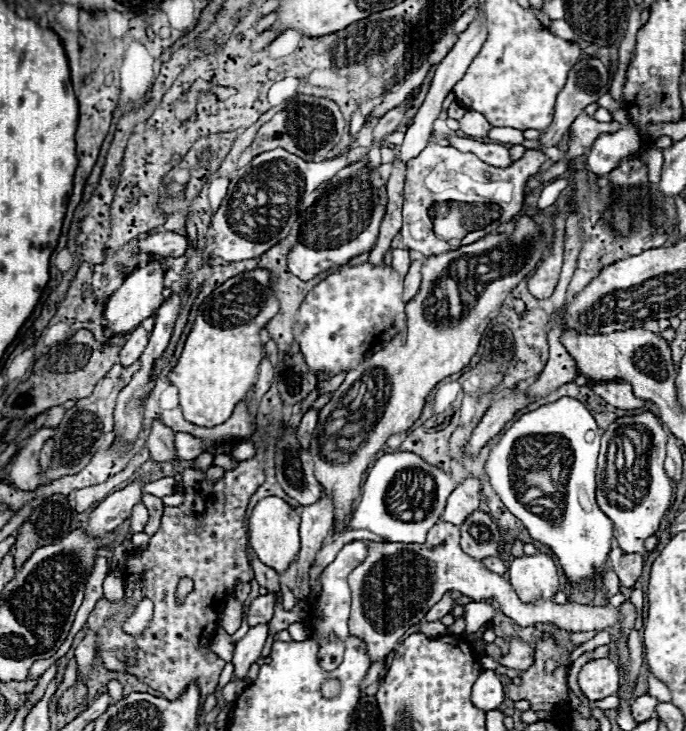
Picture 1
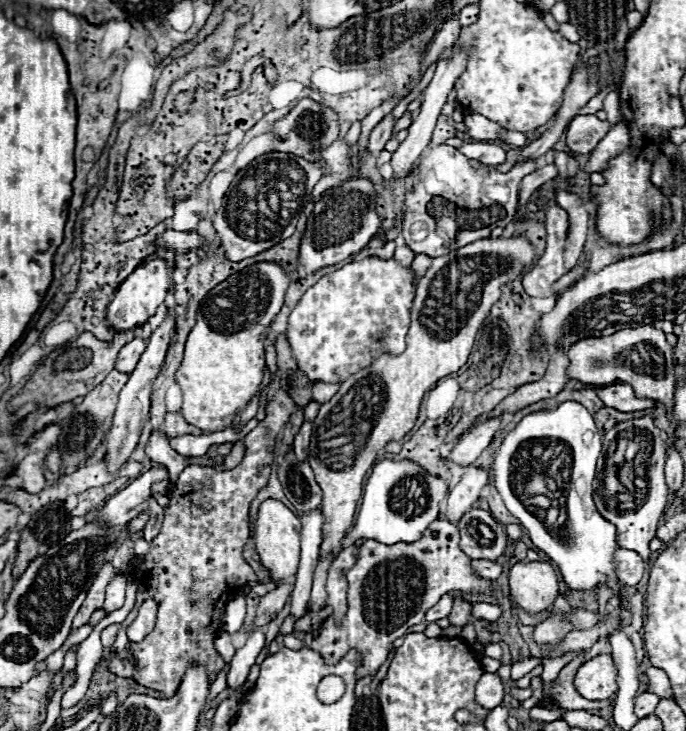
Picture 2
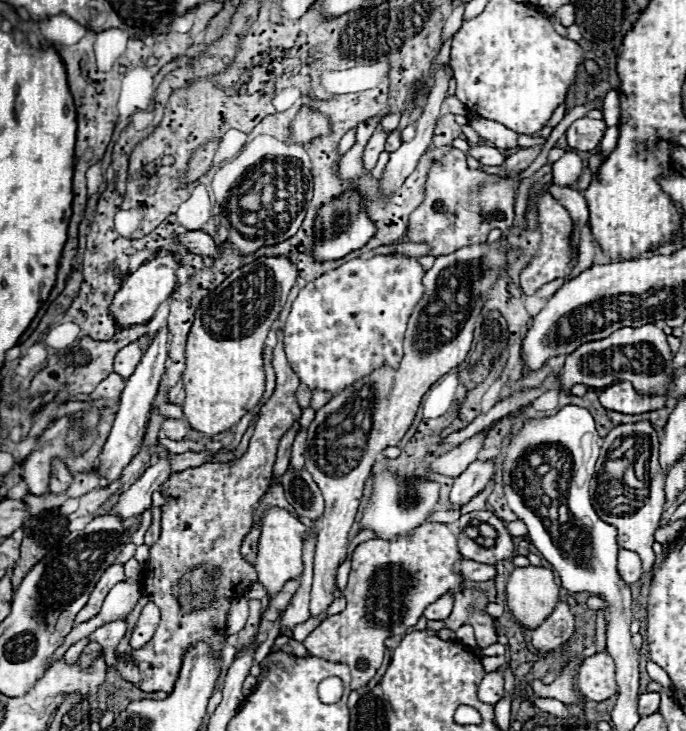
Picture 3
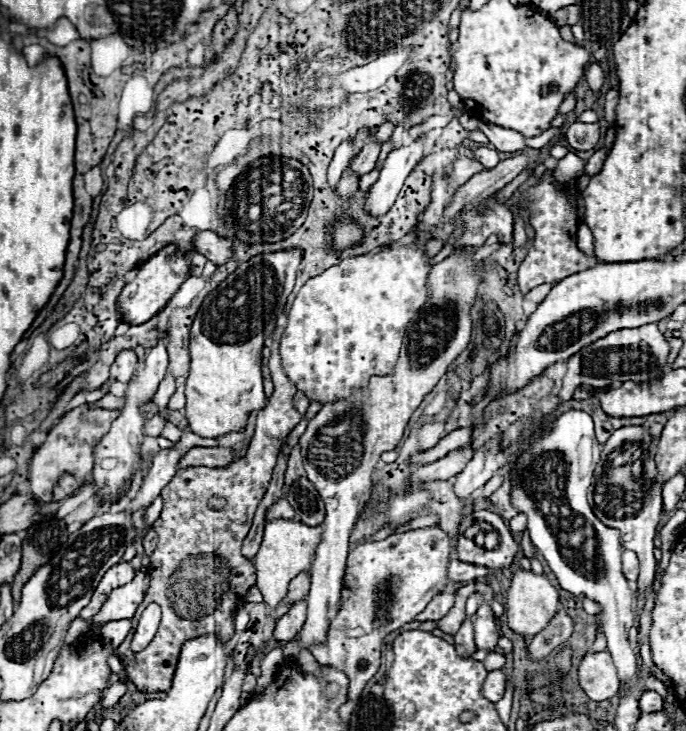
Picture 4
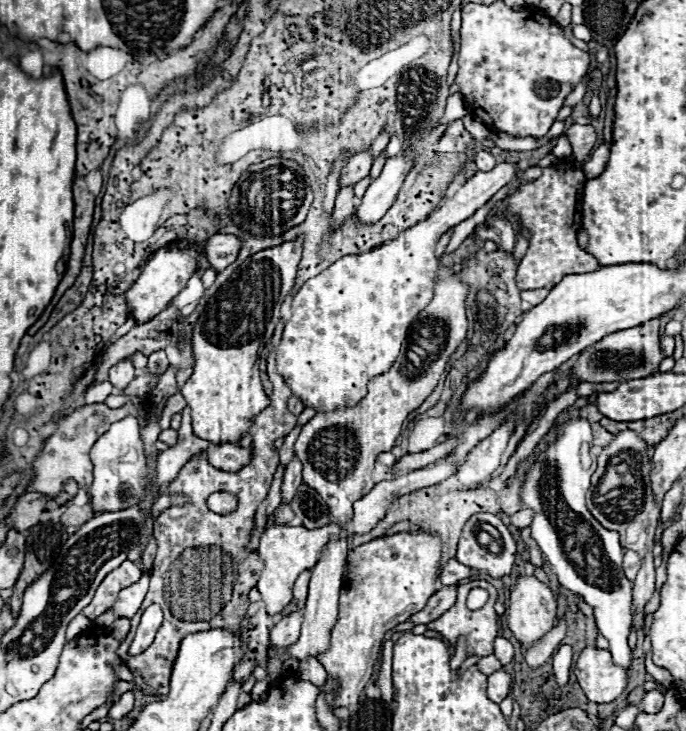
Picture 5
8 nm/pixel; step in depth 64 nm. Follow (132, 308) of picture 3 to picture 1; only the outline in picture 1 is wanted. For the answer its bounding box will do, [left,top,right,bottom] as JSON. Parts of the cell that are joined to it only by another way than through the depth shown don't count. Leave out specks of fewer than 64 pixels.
[104,262,164,336]

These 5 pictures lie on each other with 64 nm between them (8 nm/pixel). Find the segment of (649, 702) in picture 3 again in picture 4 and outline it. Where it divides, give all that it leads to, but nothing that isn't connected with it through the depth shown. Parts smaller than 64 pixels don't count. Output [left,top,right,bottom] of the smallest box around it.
[640,692,662,712]

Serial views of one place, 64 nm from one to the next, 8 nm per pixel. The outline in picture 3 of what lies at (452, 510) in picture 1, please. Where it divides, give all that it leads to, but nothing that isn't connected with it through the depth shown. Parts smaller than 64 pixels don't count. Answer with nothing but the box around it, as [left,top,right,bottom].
[450,460,494,510]

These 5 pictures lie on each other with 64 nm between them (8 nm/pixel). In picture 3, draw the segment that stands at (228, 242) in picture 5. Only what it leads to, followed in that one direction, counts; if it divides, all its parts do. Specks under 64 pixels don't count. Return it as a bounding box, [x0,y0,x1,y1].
[176,230,218,258]

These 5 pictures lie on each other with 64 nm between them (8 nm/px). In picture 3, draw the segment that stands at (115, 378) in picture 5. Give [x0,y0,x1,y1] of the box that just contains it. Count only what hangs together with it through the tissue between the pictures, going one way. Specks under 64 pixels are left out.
[114,342,142,378]

